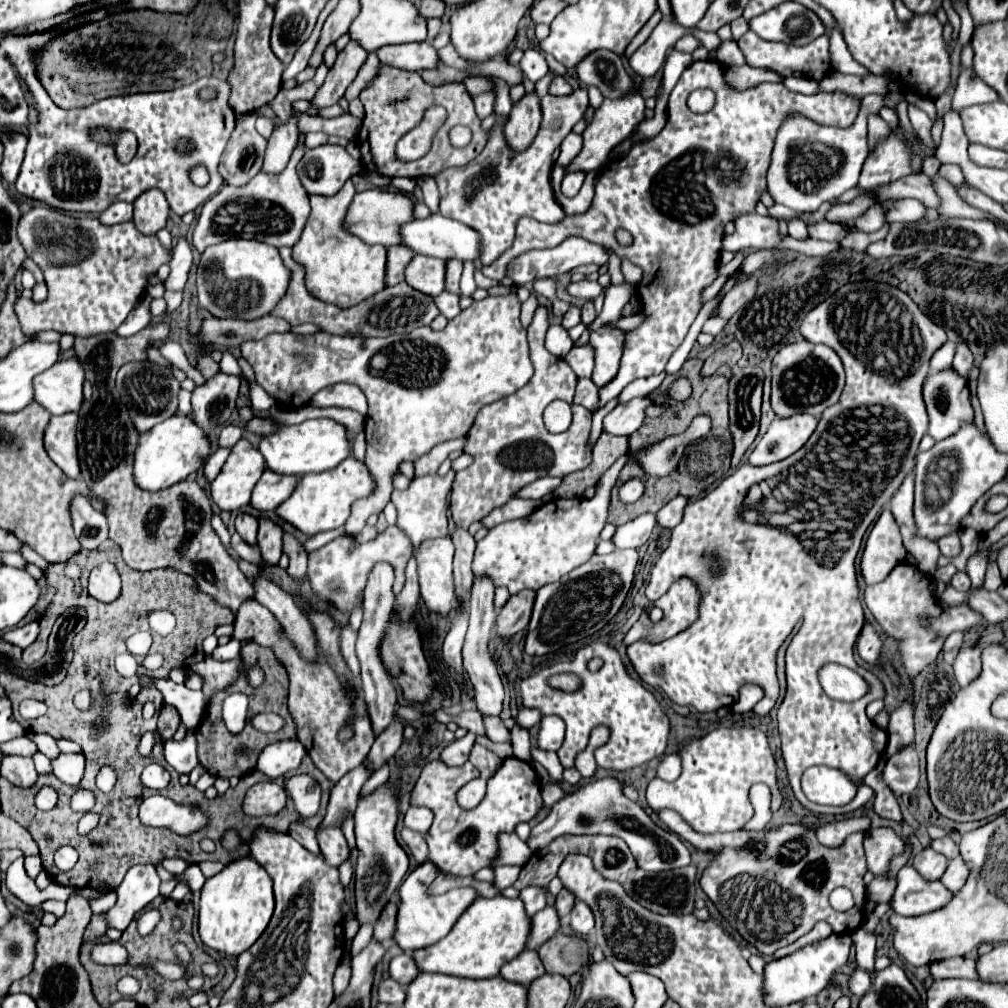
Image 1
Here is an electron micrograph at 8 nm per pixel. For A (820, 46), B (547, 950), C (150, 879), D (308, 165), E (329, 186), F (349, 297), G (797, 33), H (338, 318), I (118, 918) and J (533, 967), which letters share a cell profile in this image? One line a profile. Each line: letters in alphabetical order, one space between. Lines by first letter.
A
B
C I
D E
F
G
H
J

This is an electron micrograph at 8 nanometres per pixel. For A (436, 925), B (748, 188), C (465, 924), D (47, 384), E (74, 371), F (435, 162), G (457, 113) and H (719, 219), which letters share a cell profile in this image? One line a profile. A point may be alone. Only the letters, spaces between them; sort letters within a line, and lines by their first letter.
A
B H
C
D E
F G

